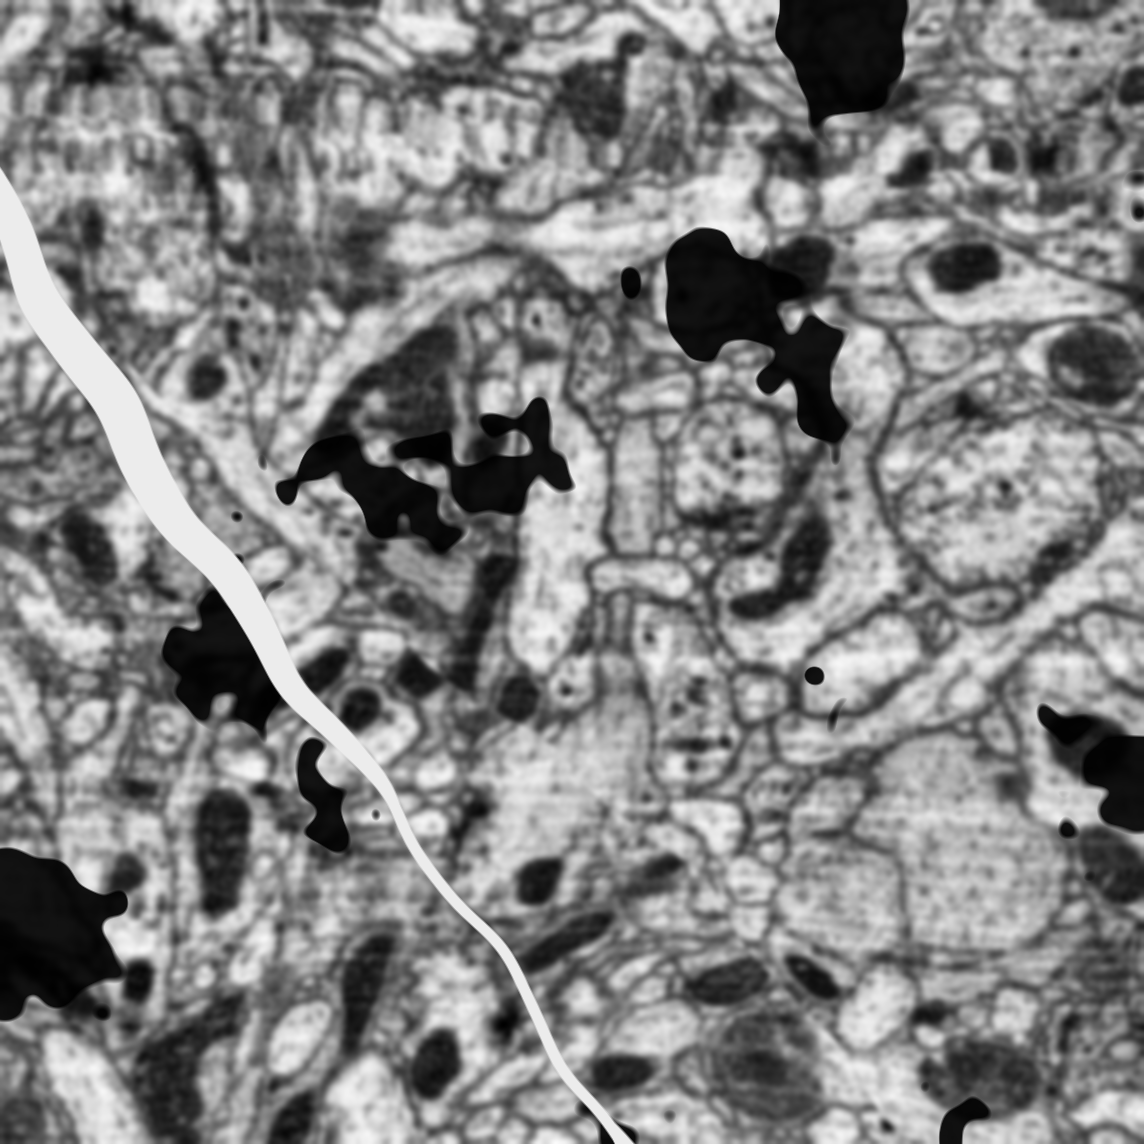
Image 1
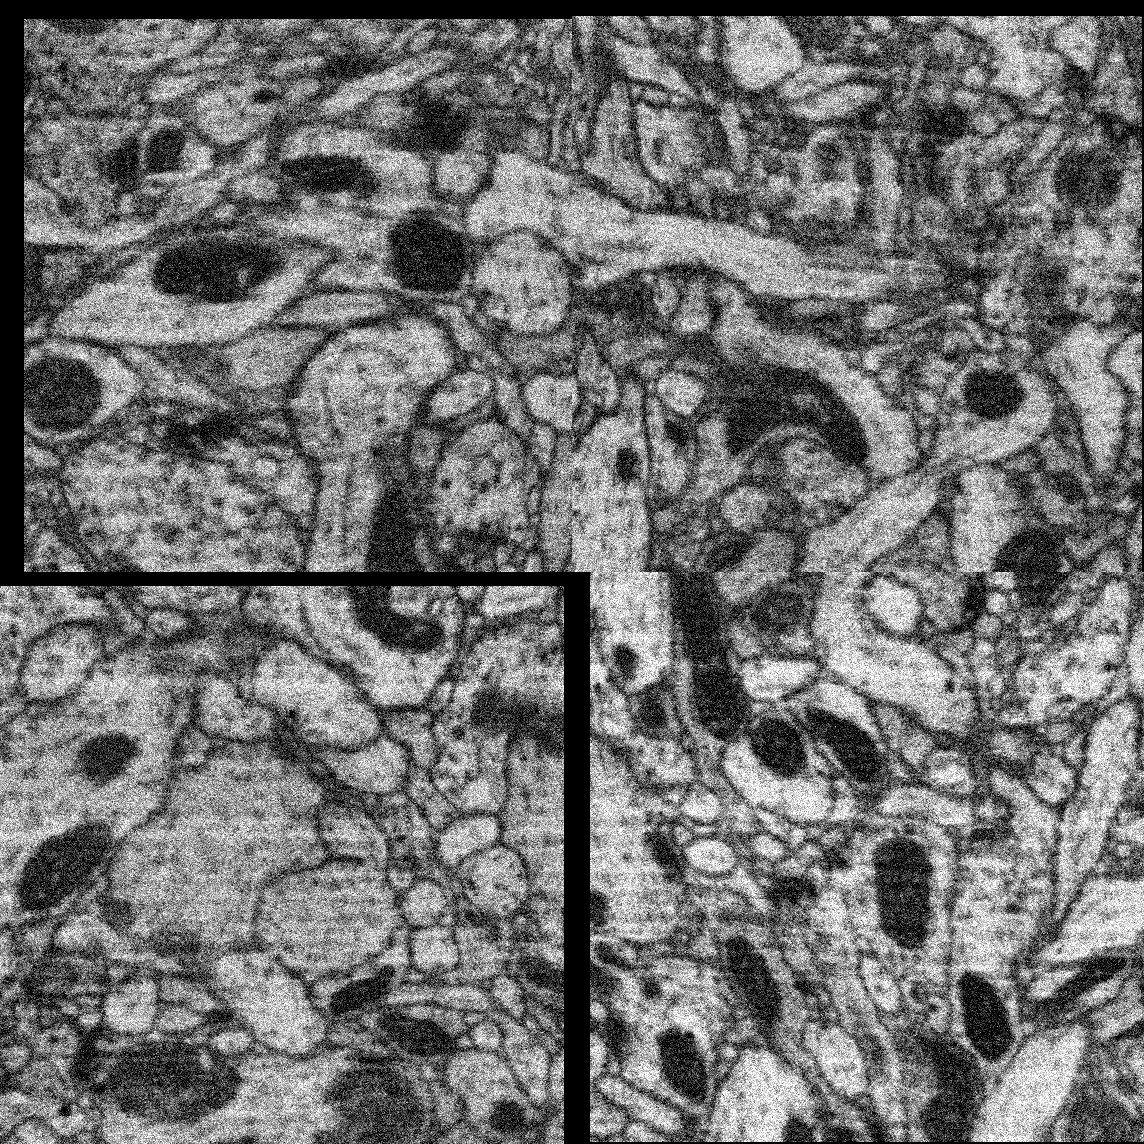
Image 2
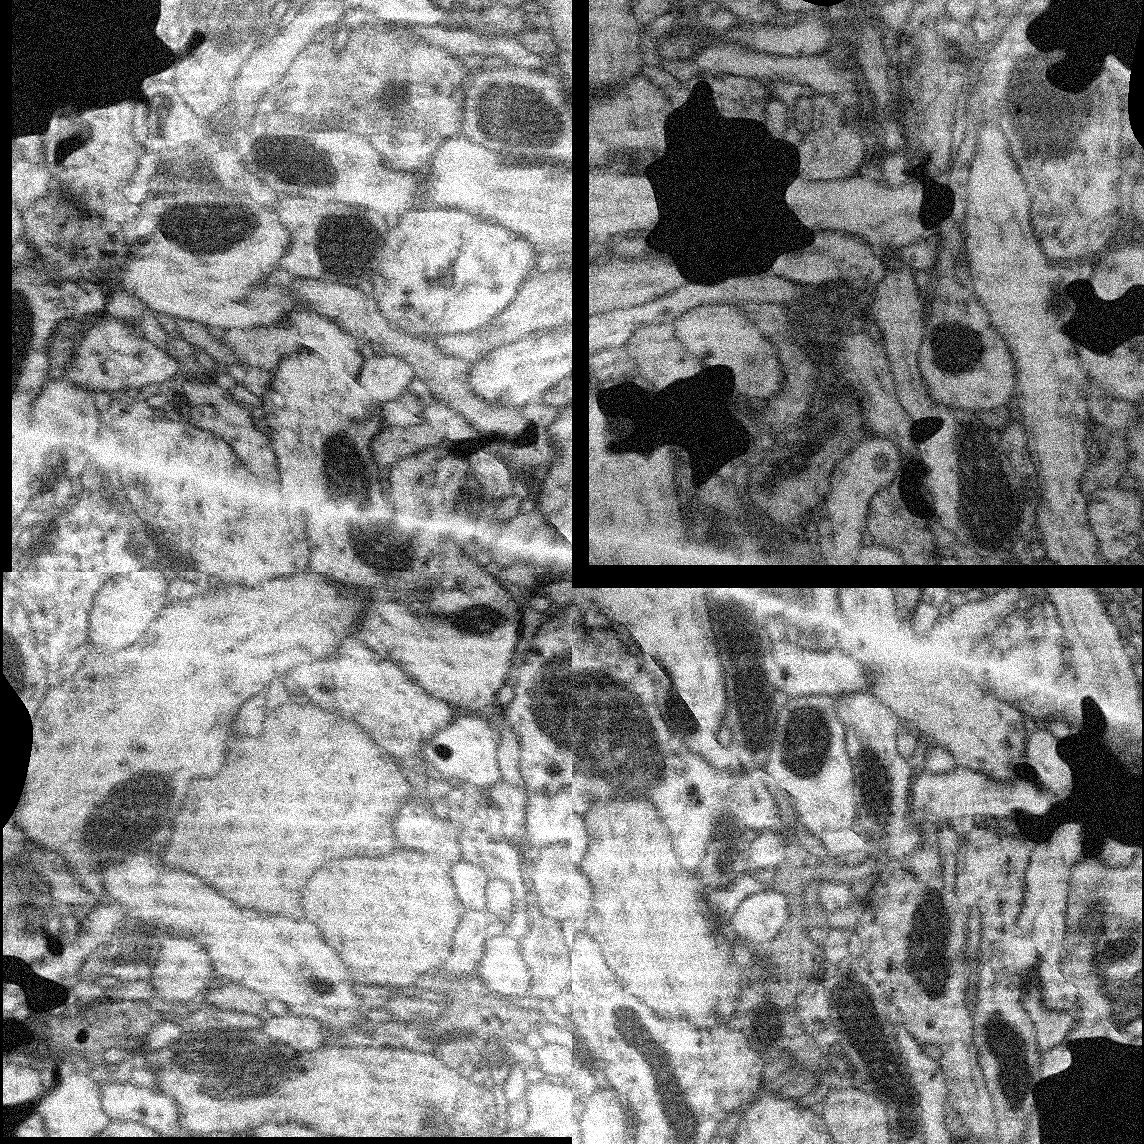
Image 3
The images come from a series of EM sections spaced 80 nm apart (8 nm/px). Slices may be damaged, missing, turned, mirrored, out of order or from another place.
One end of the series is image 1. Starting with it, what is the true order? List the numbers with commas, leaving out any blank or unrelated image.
1, 2, 3

